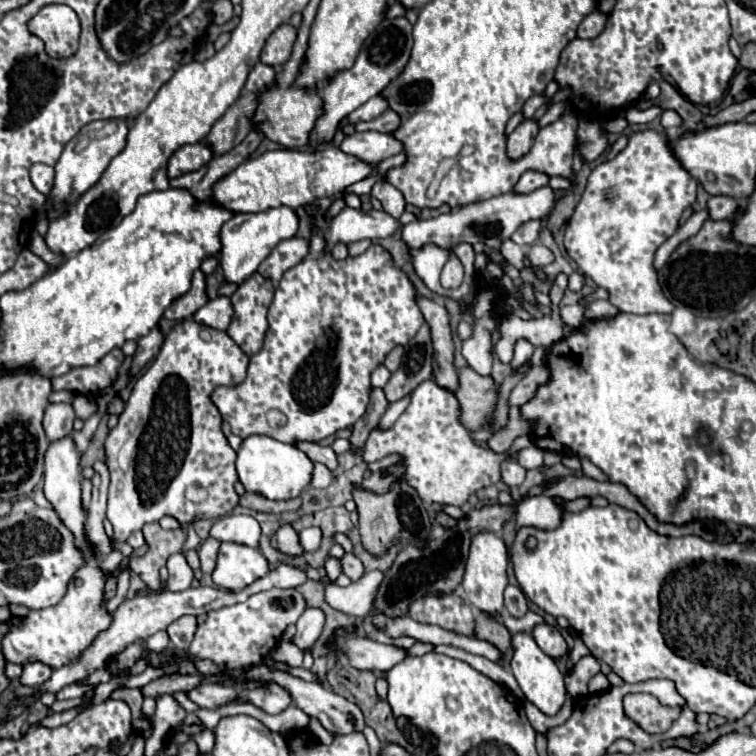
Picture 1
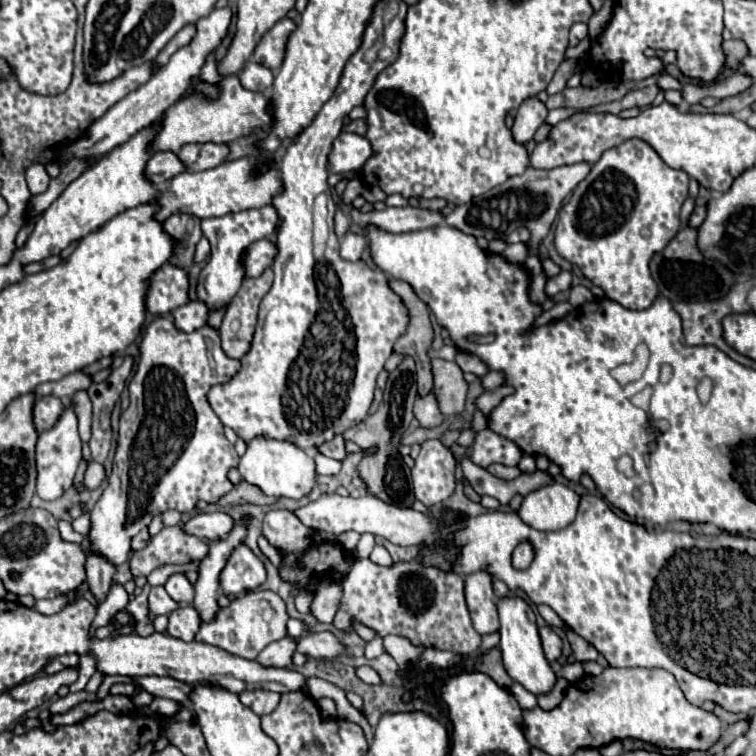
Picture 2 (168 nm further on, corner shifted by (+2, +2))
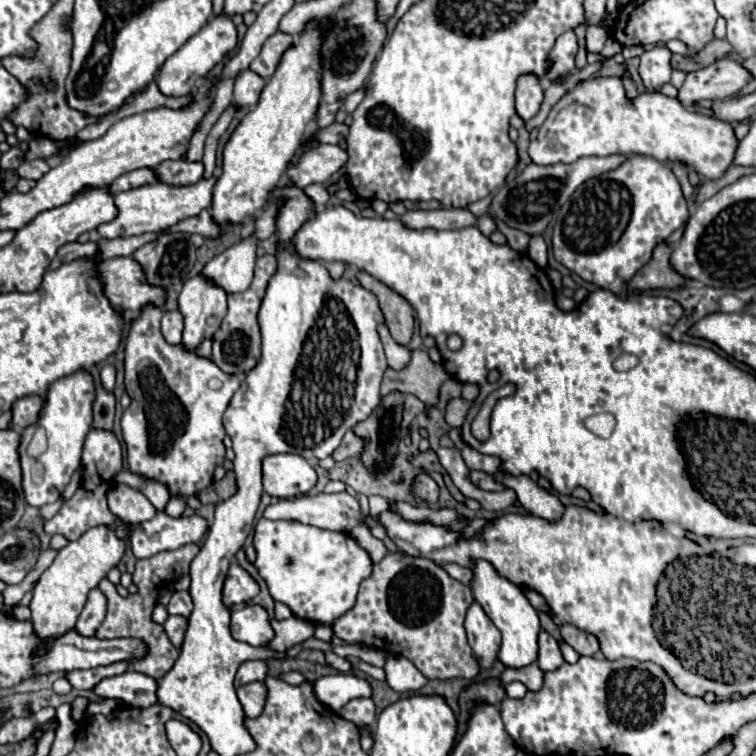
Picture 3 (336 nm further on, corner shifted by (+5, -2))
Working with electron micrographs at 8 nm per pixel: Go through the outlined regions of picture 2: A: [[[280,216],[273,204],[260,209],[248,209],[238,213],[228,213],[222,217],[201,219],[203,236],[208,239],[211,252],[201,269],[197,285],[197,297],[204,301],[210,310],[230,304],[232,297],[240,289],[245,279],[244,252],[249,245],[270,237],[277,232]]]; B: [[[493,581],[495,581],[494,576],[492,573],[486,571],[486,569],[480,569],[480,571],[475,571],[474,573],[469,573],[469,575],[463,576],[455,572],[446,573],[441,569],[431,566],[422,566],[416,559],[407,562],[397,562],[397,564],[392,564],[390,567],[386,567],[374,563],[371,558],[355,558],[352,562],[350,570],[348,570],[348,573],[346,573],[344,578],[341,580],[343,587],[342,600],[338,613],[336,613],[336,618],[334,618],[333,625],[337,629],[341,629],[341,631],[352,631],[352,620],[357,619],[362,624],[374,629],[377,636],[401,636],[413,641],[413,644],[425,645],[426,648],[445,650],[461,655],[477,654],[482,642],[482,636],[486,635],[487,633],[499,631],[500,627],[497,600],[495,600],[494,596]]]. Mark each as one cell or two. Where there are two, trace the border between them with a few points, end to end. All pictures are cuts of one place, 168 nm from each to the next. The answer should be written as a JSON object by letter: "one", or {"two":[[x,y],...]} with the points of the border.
{"A":"one","B":{"two":[[464,576],[463,593],[467,611],[473,628],[481,636]]}}

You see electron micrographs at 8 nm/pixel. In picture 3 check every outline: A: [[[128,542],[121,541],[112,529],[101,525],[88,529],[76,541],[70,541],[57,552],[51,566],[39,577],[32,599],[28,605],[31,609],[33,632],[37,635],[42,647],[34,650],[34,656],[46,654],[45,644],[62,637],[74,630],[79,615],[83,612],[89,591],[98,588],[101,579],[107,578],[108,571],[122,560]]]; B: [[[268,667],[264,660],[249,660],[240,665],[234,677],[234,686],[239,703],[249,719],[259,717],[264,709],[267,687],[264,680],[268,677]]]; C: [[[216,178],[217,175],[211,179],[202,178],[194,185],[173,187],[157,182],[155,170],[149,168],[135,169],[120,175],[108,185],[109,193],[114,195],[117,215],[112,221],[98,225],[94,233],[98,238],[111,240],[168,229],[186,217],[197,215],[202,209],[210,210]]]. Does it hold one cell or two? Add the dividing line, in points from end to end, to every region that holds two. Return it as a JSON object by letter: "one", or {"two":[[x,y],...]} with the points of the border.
{"A":"one","B":{"two":[[263,682],[261,680],[254,680],[240,684],[236,688]]},"C":{"two":[[156,182],[129,188],[118,192],[114,196]]}}

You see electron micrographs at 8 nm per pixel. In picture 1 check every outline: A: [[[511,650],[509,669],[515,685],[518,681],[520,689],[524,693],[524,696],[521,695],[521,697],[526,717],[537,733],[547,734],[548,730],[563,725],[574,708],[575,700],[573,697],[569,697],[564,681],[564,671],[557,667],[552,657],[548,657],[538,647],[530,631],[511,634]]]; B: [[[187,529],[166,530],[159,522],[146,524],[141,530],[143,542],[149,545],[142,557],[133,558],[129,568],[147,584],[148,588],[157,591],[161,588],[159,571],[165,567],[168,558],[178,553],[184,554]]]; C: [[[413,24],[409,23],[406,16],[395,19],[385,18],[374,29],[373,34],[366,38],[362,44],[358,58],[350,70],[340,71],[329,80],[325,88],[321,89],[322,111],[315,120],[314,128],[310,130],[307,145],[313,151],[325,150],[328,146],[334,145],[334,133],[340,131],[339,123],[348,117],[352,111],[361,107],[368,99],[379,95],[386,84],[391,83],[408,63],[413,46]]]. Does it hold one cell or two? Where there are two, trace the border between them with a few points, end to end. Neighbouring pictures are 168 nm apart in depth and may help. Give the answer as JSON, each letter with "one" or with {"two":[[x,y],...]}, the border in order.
{"A":{"two":[[568,695],[560,710],[552,715],[545,714],[529,700],[522,699]]},"B":"one","C":"one"}

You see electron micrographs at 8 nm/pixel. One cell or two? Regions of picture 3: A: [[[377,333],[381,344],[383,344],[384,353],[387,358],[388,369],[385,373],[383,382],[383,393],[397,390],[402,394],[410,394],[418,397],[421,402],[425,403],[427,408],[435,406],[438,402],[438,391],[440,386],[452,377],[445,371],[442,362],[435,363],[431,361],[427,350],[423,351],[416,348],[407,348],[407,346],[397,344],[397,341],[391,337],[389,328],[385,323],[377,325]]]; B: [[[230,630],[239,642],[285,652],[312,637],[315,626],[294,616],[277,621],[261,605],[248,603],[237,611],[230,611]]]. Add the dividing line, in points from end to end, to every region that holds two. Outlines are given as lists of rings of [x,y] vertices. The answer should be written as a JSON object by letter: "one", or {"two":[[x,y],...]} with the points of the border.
{"A":{"two":[[410,348],[409,360],[403,366],[399,369],[388,368]]},"B":{"two":[[271,617],[269,623],[273,635],[266,645]]}}

